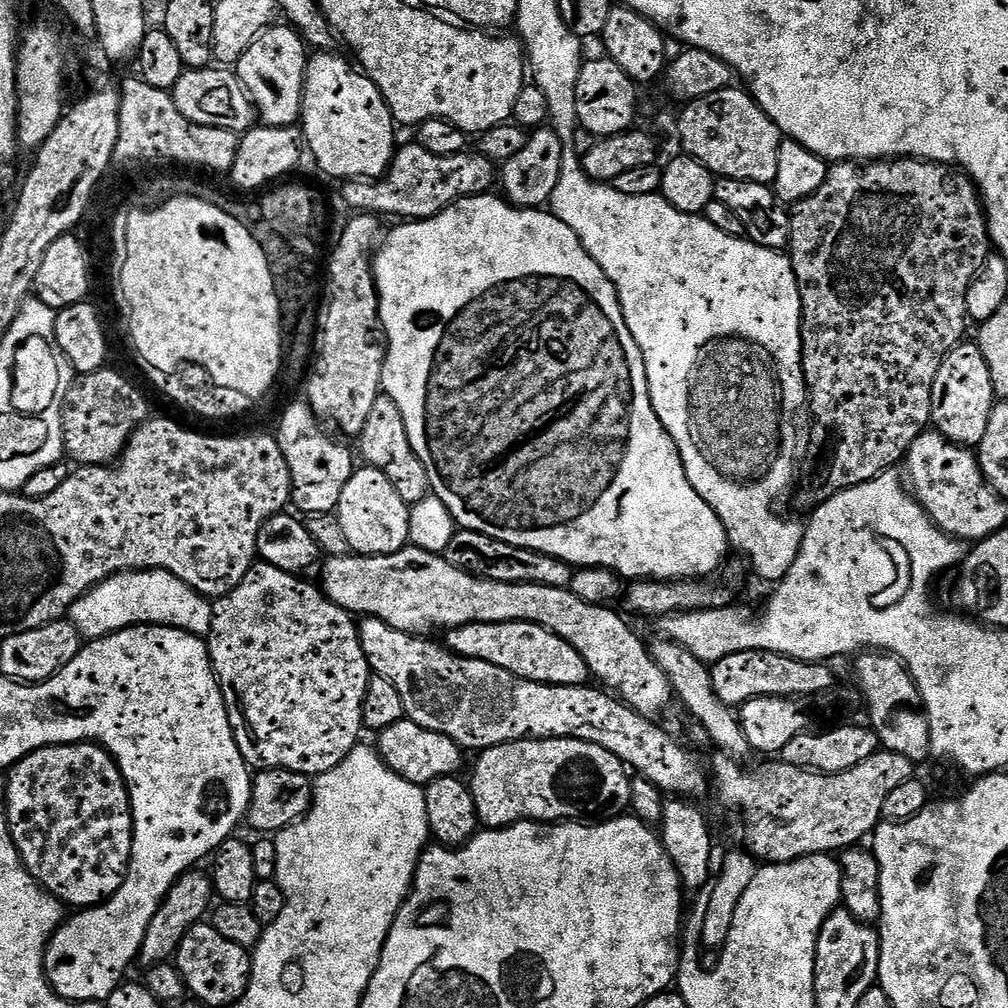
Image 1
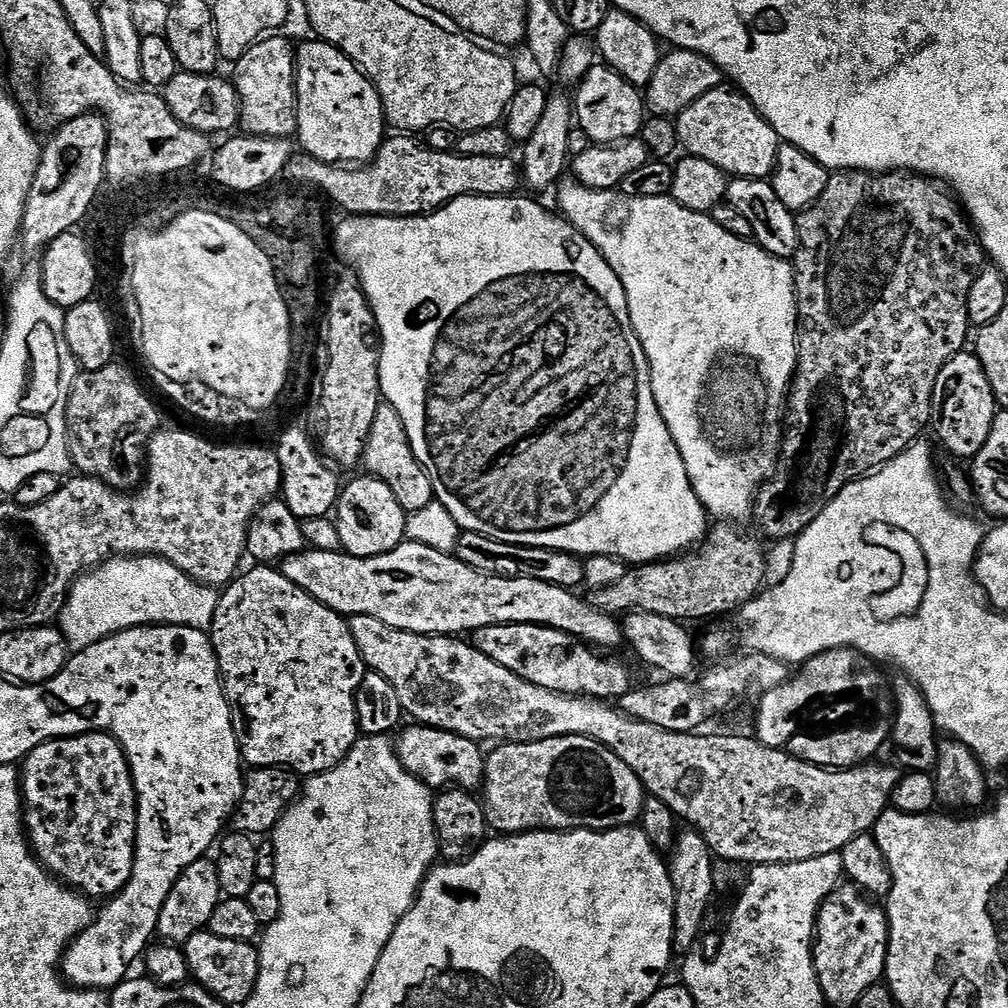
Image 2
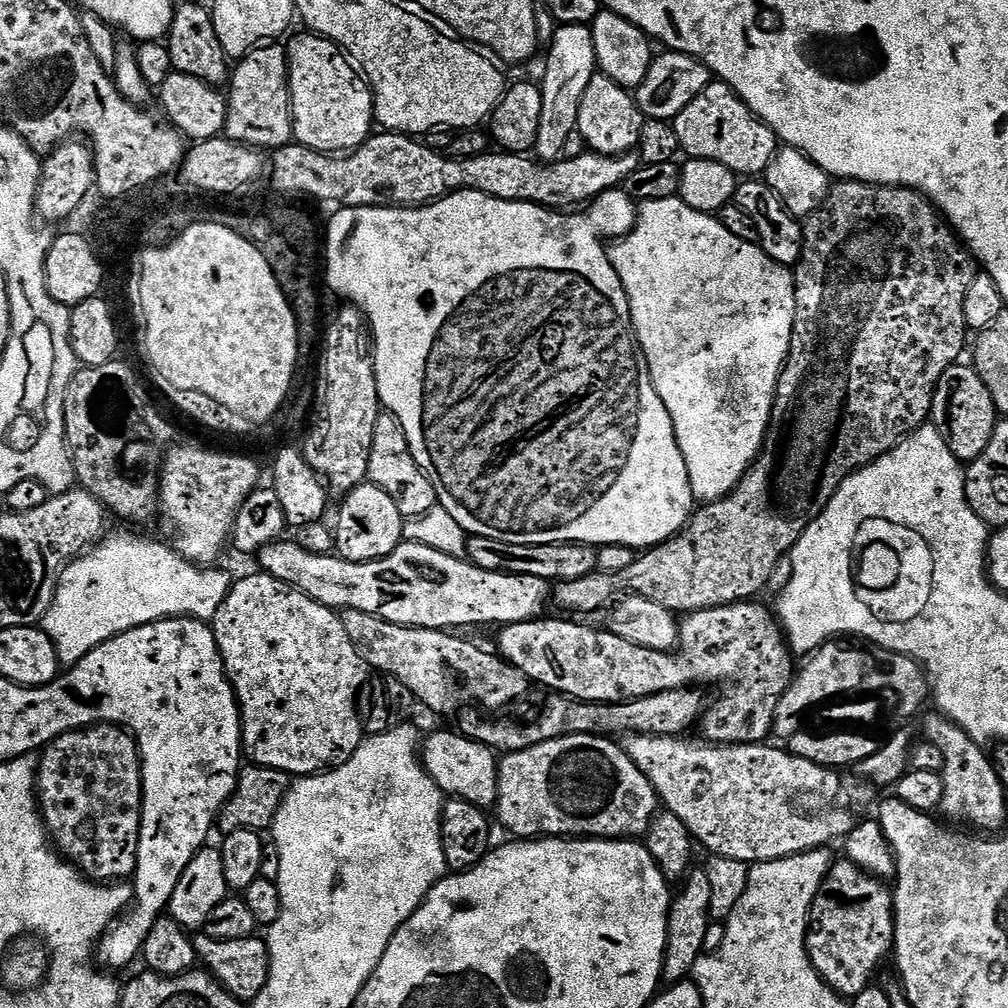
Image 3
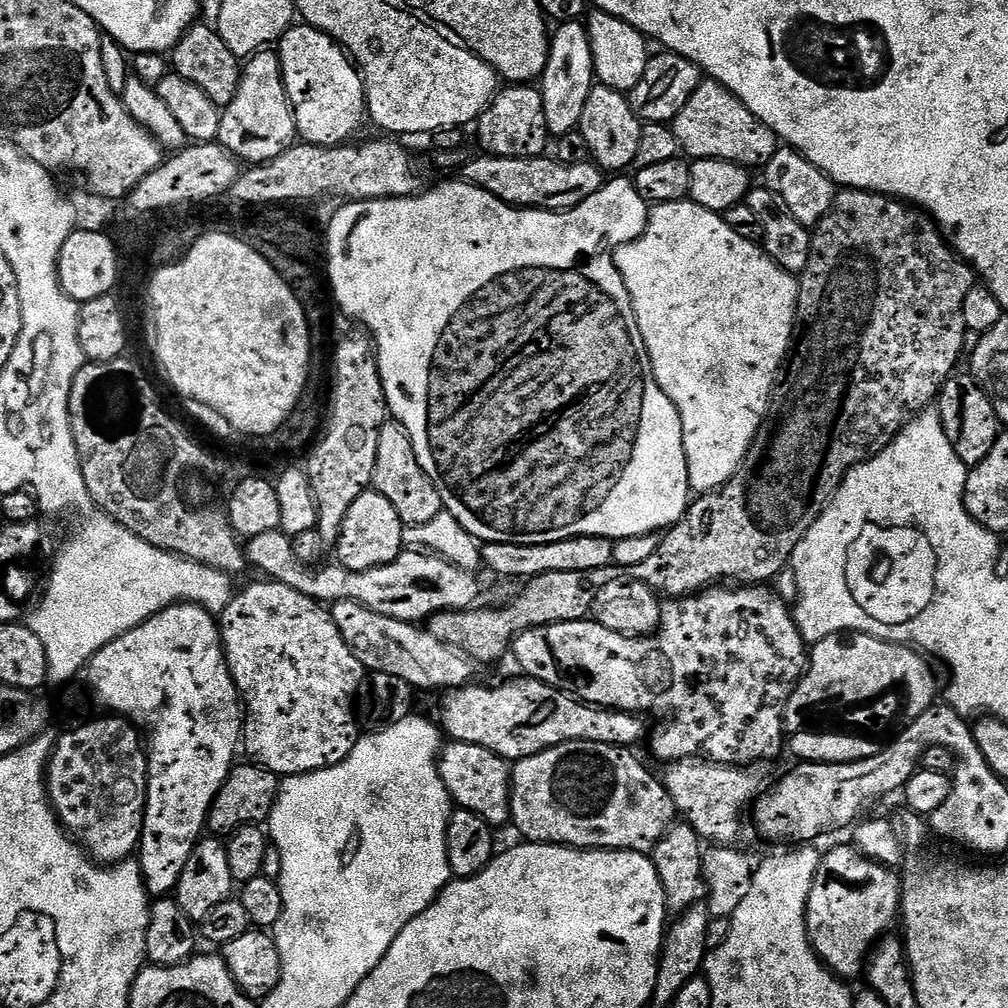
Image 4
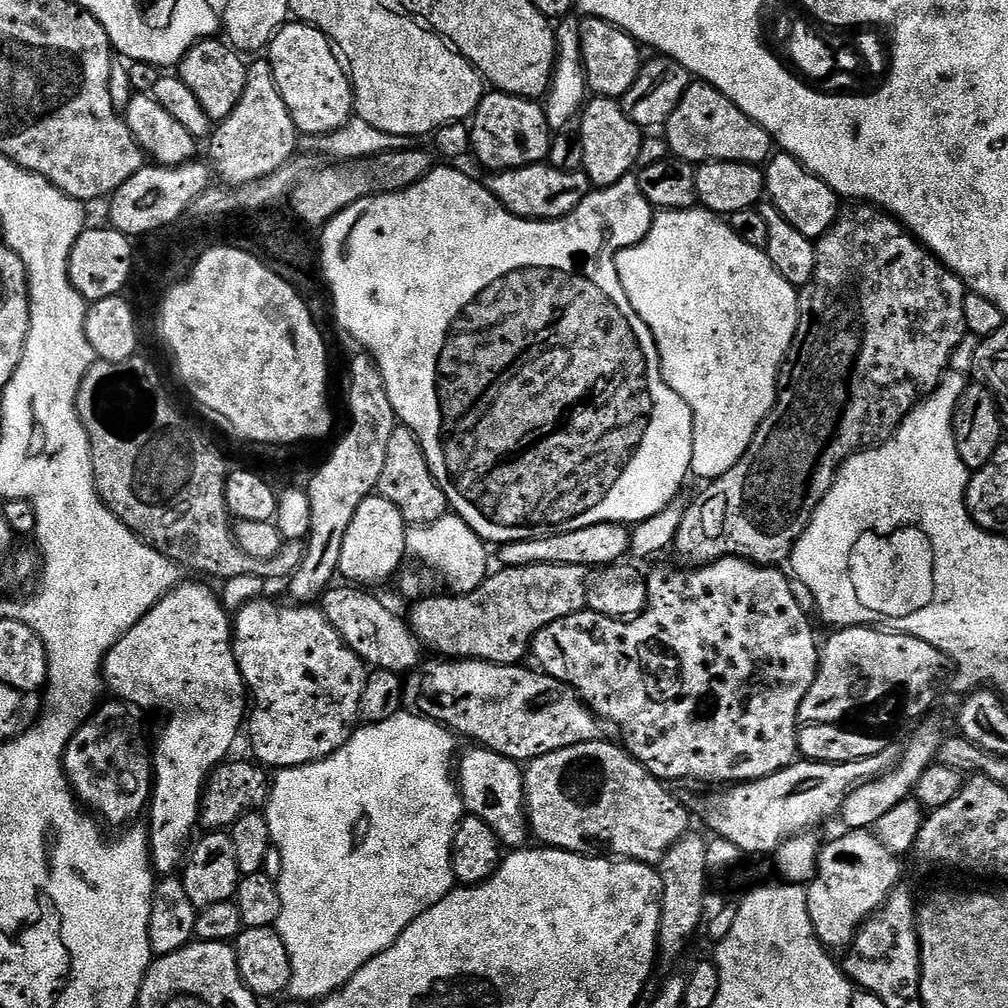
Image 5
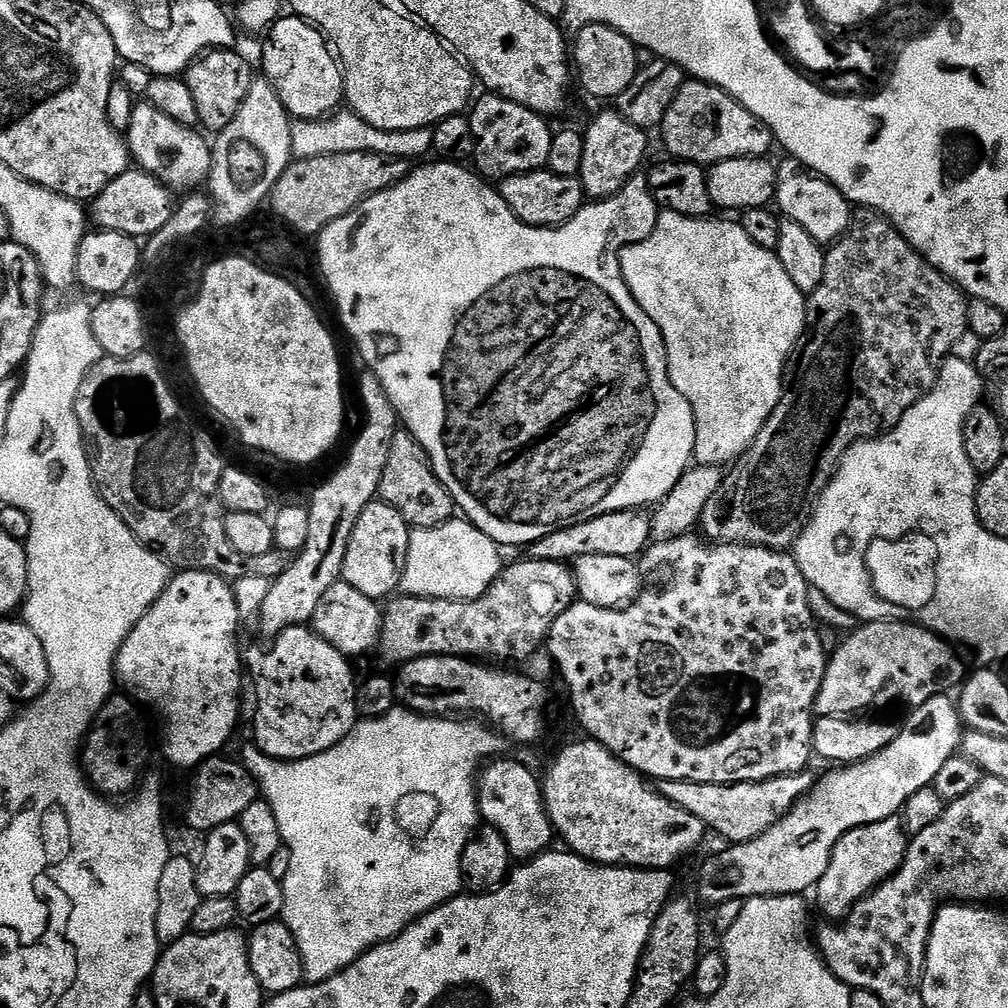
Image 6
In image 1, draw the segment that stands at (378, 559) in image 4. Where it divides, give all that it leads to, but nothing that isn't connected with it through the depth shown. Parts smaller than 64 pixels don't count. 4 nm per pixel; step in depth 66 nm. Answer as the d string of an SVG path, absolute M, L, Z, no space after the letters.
M360 466L355 469L342 490L342 498L336 507L336 517L342 522L346 542L350 542L352 552L361 556L385 556L401 552L409 543L408 514L410 505L402 502L398 490L390 486L390 478L382 470Z

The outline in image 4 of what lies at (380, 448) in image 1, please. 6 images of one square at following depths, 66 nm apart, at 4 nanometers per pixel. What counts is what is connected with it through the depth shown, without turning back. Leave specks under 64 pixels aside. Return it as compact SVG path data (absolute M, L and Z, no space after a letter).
M390 418L382 426L378 434L378 462L374 462L374 478L372 488L394 506L394 514L407 527L422 526L444 511L442 494L438 494L438 486L418 466L418 454L414 454L414 446L410 442L410 434L406 426L402 426L395 418Z

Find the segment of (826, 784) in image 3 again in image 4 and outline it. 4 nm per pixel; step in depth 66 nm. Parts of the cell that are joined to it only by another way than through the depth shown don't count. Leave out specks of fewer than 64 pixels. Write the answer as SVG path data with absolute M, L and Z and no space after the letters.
M693 758L669 763L665 768L668 769L662 772L664 785L686 823L713 845L735 845L740 836L740 823L744 816L746 820L746 813L766 788L759 767L716 764L713 760Z

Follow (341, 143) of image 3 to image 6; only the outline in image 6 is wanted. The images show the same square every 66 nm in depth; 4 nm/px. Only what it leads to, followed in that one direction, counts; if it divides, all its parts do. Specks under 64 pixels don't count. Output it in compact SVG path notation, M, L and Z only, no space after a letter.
M288 14L268 29L266 39L262 76L278 90L278 98L282 98L282 106L286 106L289 117L317 120L331 116L341 107L344 73L324 33L316 25L295 14Z

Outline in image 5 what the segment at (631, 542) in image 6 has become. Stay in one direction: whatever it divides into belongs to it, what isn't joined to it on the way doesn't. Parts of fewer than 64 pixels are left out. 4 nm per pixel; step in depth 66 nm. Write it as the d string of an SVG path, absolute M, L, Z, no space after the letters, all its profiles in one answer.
M595 524L586 526L582 530L570 530L553 536L499 545L498 552L501 560L499 563L506 568L518 568L531 564L561 564L596 570L601 566L611 566L623 561L629 555L629 537L630 532L625 525Z

